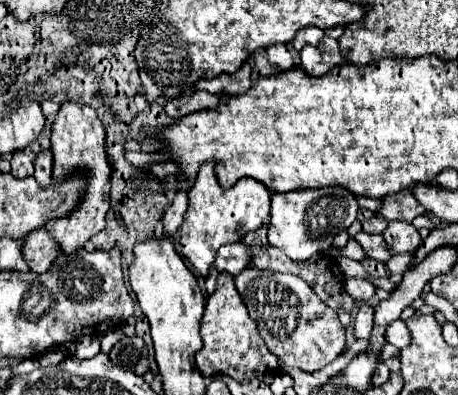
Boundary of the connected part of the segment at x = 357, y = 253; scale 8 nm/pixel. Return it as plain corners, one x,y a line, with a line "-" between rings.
349,238
347,246
341,250
341,254
347,256
347,258
351,258
351,260
363,260
365,258
365,252
359,248
359,244
353,238

